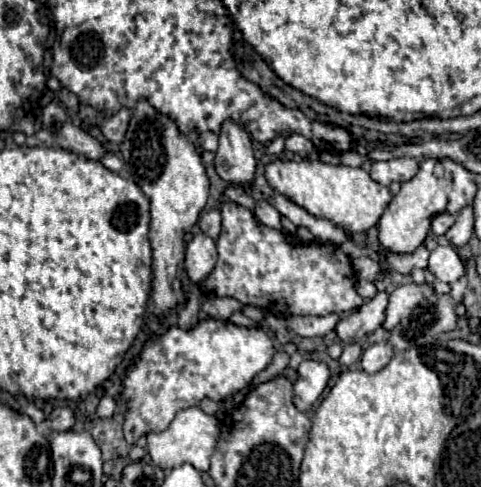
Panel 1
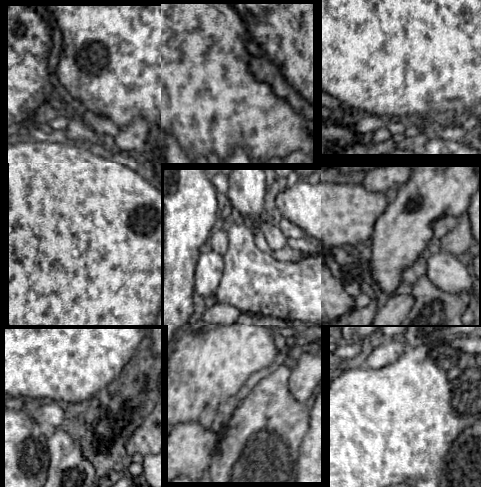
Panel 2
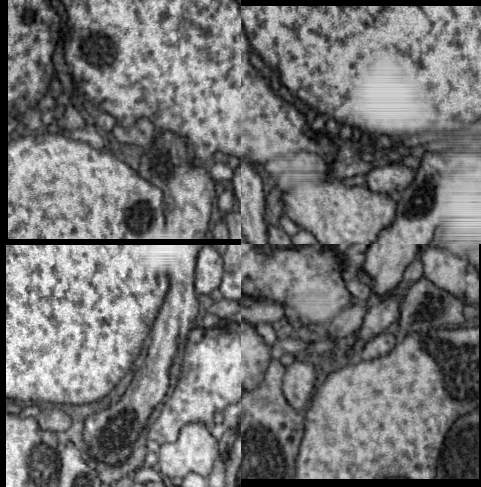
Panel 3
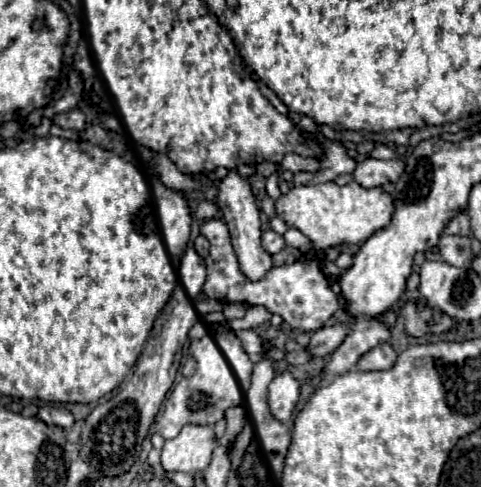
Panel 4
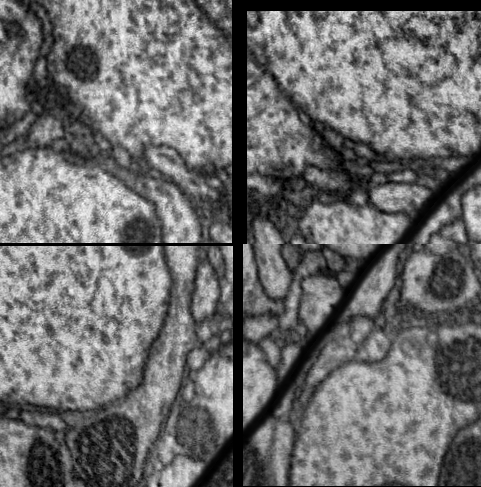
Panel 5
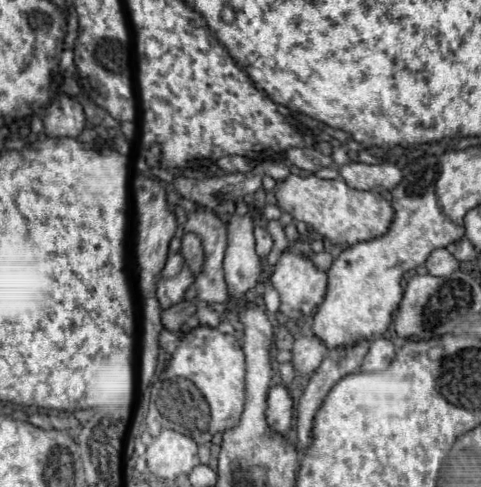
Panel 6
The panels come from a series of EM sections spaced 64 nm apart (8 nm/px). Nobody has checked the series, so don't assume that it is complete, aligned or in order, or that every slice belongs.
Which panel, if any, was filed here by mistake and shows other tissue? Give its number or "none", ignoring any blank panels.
none

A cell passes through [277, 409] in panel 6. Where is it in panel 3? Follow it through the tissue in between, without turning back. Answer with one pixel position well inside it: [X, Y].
[300, 378]

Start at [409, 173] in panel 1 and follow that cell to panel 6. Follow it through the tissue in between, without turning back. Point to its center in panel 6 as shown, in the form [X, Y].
[362, 176]

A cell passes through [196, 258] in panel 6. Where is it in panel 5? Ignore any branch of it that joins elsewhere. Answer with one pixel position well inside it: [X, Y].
[216, 259]

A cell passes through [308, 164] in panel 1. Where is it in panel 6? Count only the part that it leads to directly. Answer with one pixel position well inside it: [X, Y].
[342, 214]

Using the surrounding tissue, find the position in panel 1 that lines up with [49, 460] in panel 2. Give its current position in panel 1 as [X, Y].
[55, 470]

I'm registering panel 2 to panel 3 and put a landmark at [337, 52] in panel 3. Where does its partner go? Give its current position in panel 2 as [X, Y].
[351, 36]

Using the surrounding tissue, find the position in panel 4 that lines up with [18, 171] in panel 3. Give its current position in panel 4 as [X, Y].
[16, 172]

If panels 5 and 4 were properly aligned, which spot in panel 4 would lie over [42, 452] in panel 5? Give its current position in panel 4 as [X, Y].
[50, 453]

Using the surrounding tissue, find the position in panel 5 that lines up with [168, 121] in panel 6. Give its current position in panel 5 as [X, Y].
[176, 127]

